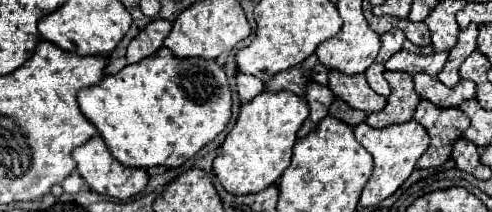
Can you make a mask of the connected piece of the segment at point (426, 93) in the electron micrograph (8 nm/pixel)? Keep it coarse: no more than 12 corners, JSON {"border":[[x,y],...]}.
{"border":[[413,76],[415,92],[439,108],[475,98],[475,82],[447,88],[437,76]]}

